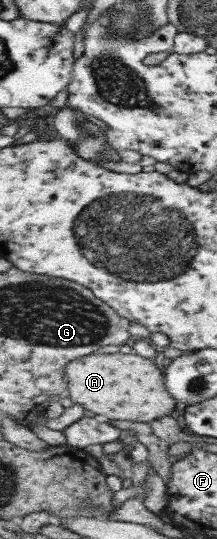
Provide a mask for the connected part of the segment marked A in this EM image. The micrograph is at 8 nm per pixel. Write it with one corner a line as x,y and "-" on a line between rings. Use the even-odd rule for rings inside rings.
135,353
124,355
93,354
66,367
69,381
67,395
72,404
84,406
98,417
146,422
169,416
176,409
176,399
169,393
165,372
159,360
150,360

